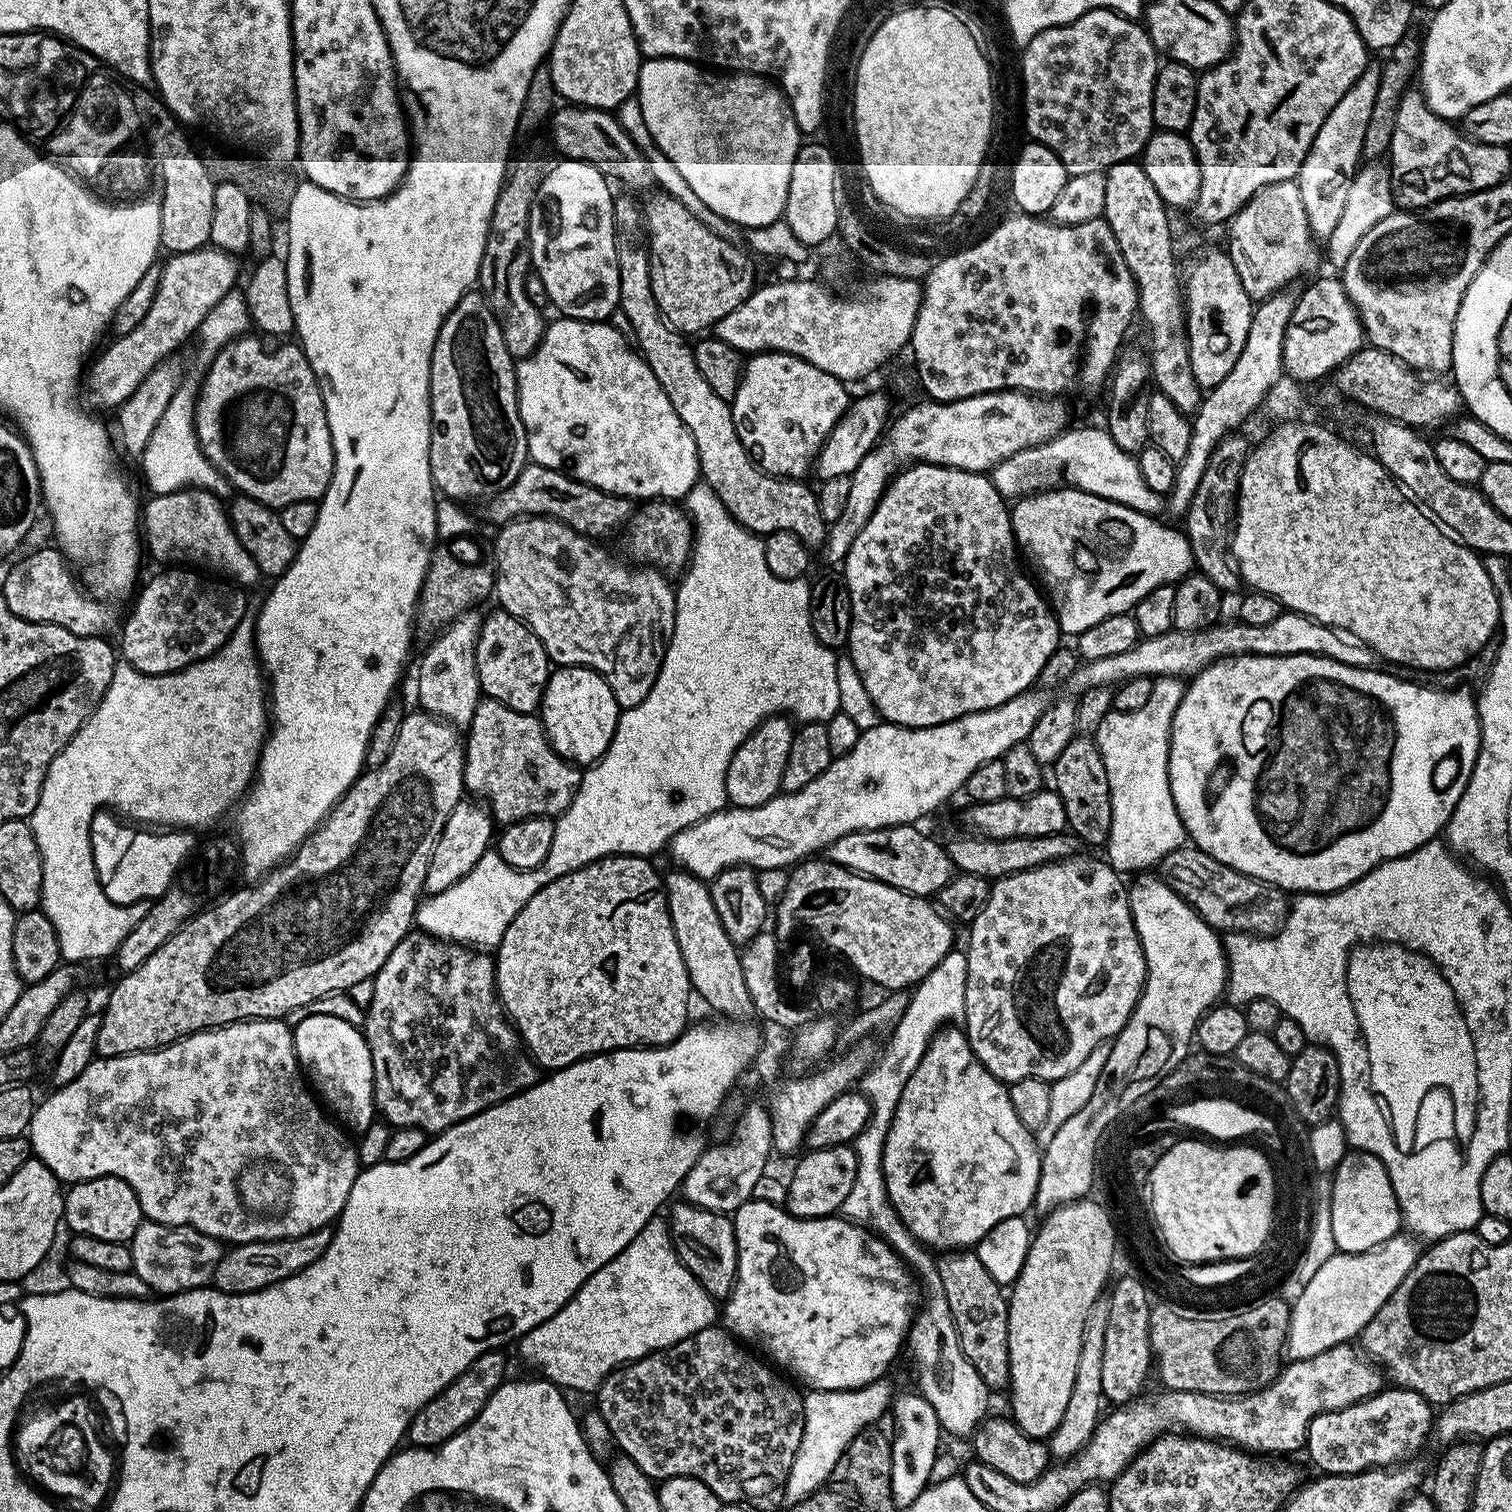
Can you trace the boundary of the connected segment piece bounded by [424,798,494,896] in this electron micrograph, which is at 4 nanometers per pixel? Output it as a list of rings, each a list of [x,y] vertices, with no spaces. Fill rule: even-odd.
[[[462,798],[454,810],[450,810],[450,818],[446,818],[446,826],[442,826],[442,834],[438,834],[438,842],[430,854],[430,866],[426,866],[424,892],[428,896],[440,894],[442,890],[450,890],[454,882],[466,878],[474,866],[478,866],[478,858],[490,850],[494,840],[494,821],[491,812],[479,799]]]

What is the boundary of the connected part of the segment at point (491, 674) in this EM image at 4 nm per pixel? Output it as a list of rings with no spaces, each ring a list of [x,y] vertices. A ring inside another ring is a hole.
[[[495,610],[480,621],[480,633],[476,643],[476,673],[481,693],[489,700],[502,702],[502,706],[510,706],[510,710],[535,713],[540,707],[540,699],[544,697],[544,687],[550,675],[550,661],[542,642],[528,629],[524,621],[514,618],[509,612]]]

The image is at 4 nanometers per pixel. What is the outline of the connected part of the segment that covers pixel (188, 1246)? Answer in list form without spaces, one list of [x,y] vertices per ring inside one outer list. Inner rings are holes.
[[[145,1219],[133,1234],[132,1271],[146,1282],[149,1290],[156,1294],[172,1296],[175,1292],[189,1292],[192,1288],[202,1288],[212,1284],[212,1275],[222,1255],[222,1244],[202,1234],[196,1228],[159,1224]]]

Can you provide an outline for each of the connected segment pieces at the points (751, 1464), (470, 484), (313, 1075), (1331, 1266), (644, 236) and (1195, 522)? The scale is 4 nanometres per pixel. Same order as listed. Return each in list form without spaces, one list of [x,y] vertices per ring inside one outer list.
[[[713,1326],[698,1330],[698,1334],[690,1334],[690,1338],[682,1338],[682,1342],[678,1342],[674,1346],[651,1352],[648,1356],[643,1356],[630,1361],[629,1364],[621,1364],[620,1367],[615,1368],[603,1380],[599,1388],[595,1389],[595,1407],[609,1426],[615,1447],[620,1447],[632,1459],[633,1466],[642,1475],[649,1476],[650,1479],[656,1480],[655,1482],[663,1482],[679,1476],[682,1478],[698,1478],[698,1482],[706,1482],[706,1486],[710,1486],[710,1490],[714,1490],[714,1494],[719,1498],[721,1505],[742,1504],[751,1506],[755,1500],[761,1500],[766,1507],[772,1508],[776,1504],[777,1493],[783,1489],[784,1482],[788,1479],[790,1466],[794,1466],[794,1458],[798,1454],[798,1446],[802,1442],[804,1396],[801,1393],[796,1393],[783,1380],[785,1377],[775,1367],[767,1366],[768,1368],[764,1368],[765,1361],[763,1359],[760,1361],[758,1357],[751,1356],[743,1347],[747,1348],[737,1337],[723,1327]]]
[[[469,290],[444,319],[430,366],[430,402],[432,437],[430,438],[430,474],[441,497],[468,502],[471,496],[491,498],[502,488],[509,488],[529,463],[528,439],[522,426],[516,397],[516,365],[506,350],[500,324],[492,313],[488,297],[479,290]]]
[[[328,1012],[303,1016],[294,1024],[292,1033],[296,1058],[303,1075],[326,1105],[327,1111],[349,1133],[365,1132],[377,1119],[378,1113],[374,1098],[374,1066],[363,1031],[357,1025],[355,1028],[350,1021],[343,1020],[340,1016],[331,1016]]]
[[[1399,1232],[1384,1244],[1366,1252],[1337,1252],[1322,1264],[1321,1269],[1304,1284],[1296,1302],[1291,1305],[1291,1324],[1288,1327],[1285,1355],[1289,1361],[1309,1360],[1322,1351],[1357,1339],[1374,1314],[1393,1296],[1394,1290],[1405,1280],[1417,1262],[1420,1253],[1417,1241],[1408,1234]]]
[[[617,195],[612,201],[612,213],[614,214],[614,250],[620,279],[618,282],[618,294],[620,295],[618,309],[630,320],[634,328],[634,341],[638,345],[638,351],[650,366],[650,370],[654,370],[654,378],[658,378],[662,390],[666,390],[666,398],[670,398],[670,406],[674,406],[674,414],[678,414],[678,418],[682,418],[686,430],[690,430],[690,434],[694,438],[703,483],[708,484],[710,490],[714,490],[714,494],[722,502],[722,506],[726,506],[726,510],[730,510],[732,517],[746,531],[754,532],[761,538],[769,536],[771,532],[789,532],[797,536],[810,550],[819,549],[824,543],[829,524],[822,518],[822,510],[818,506],[816,492],[808,489],[804,485],[803,479],[769,476],[759,463],[749,456],[736,433],[731,403],[718,398],[718,394],[714,394],[714,390],[710,390],[706,378],[702,378],[702,374],[698,374],[692,344],[684,341],[687,339],[664,319],[664,315],[660,313],[658,302],[654,302],[654,290],[650,286],[650,254],[648,253],[648,234],[644,227],[643,207],[639,203],[635,204],[628,196]]]
[[[1240,434],[1225,436],[1210,454],[1210,462],[1206,462],[1206,474],[1202,474],[1202,482],[1198,482],[1198,490],[1186,513],[1186,535],[1195,567],[1212,579],[1224,594],[1242,584],[1230,551],[1230,525],[1234,520],[1234,505],[1238,500],[1240,479],[1244,463],[1248,461],[1250,443],[1246,437],[1236,435]]]

